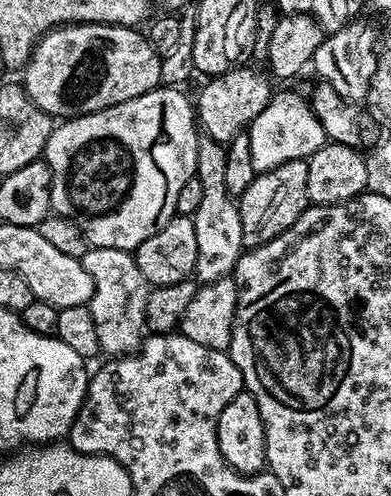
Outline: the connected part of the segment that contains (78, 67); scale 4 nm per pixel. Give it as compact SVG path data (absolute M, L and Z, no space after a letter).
M75 22L48 31L34 45L32 56L21 71L23 74L20 82L26 88L26 95L44 113L55 120L65 120L115 106L136 96L144 96L144 92L149 90L157 90L162 82L161 63L162 59L158 51L141 29L133 26L105 26L99 22Z

